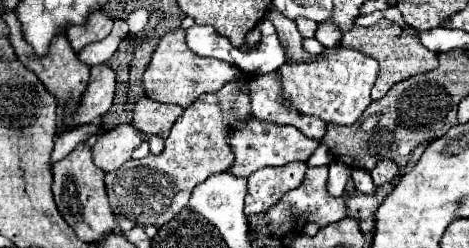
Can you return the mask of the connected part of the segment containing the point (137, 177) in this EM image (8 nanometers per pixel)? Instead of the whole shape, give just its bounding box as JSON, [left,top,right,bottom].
[104,74,252,226]

